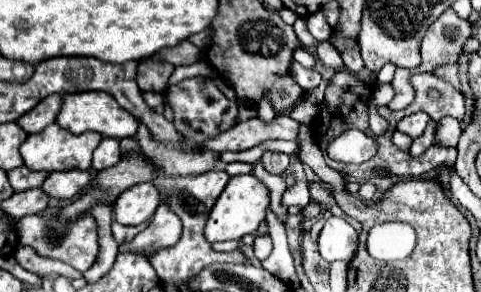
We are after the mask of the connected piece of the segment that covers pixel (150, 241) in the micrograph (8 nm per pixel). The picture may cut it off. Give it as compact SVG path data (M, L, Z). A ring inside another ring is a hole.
M161 203L159 209L155 211L153 221L149 223L149 227L145 231L141 231L131 243L129 243L129 251L139 253L139 255L147 255L153 253L157 249L175 245L181 237L181 219L173 213L173 209L169 209L169 205Z

